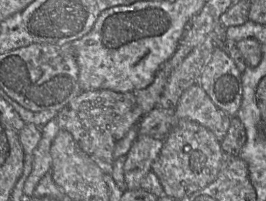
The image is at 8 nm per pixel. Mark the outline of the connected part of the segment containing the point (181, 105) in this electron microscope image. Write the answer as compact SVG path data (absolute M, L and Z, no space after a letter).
M195 84L182 93L177 107L174 111L173 126L182 119L195 121L209 129L221 142L228 132L231 123L231 118L231 116L229 116L223 110L219 109L213 103L209 95L199 84Z

